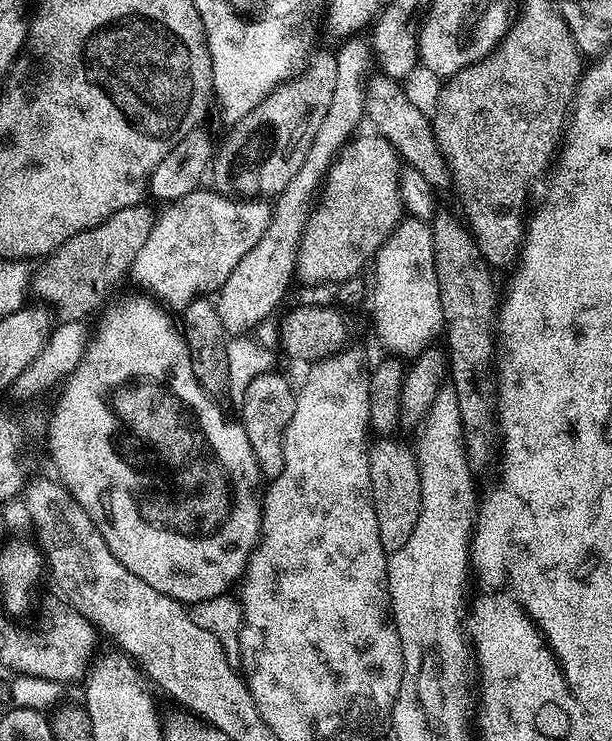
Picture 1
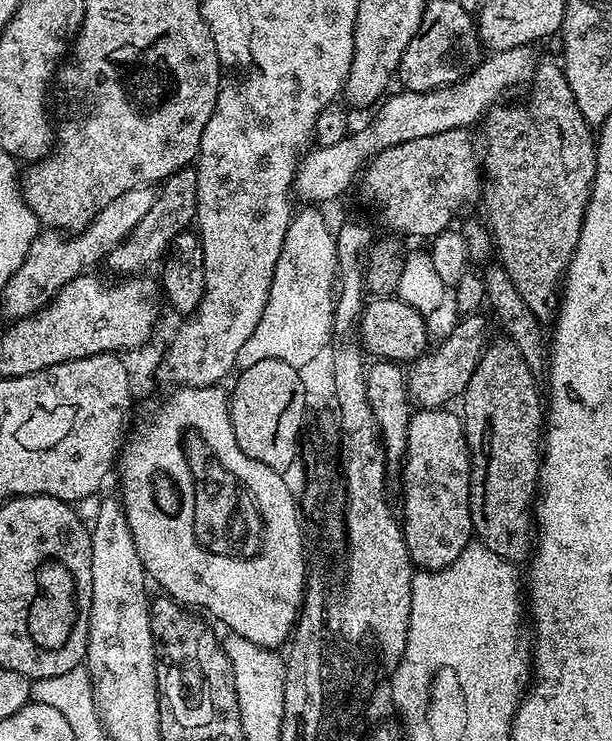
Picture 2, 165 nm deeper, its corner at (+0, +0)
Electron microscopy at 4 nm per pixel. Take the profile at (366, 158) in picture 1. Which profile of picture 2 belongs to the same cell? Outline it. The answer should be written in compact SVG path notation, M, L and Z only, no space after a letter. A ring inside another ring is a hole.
M455 128L454 130L446 130L442 134L434 134L426 138L414 138L410 142L402 142L398 146L390 146L386 150L382 150L377 156L372 157L368 161L362 172L362 184L364 180L364 196L380 211L380 220L392 232L401 232L404 236L425 236L431 238L439 232L447 232L453 227L452 219L463 210L467 204L472 204L481 199L482 196L482 160L478 155L478 144L472 141L473 133L466 128Z

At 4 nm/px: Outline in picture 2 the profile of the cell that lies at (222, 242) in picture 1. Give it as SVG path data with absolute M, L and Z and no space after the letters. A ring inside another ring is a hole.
M523 44L510 50L492 52L481 59L480 65L472 73L445 88L435 88L429 92L393 91L375 109L372 121L362 130L345 136L342 142L334 142L334 146L313 147L301 159L294 181L295 199L302 200L300 202L305 205L324 206L327 200L338 199L355 180L357 183L368 161L382 150L414 138L442 134L446 130L471 129L475 120L476 123L483 121L489 109L499 101L496 99L507 88L514 87L523 76L524 79L531 77L537 63L532 51L529 45Z

